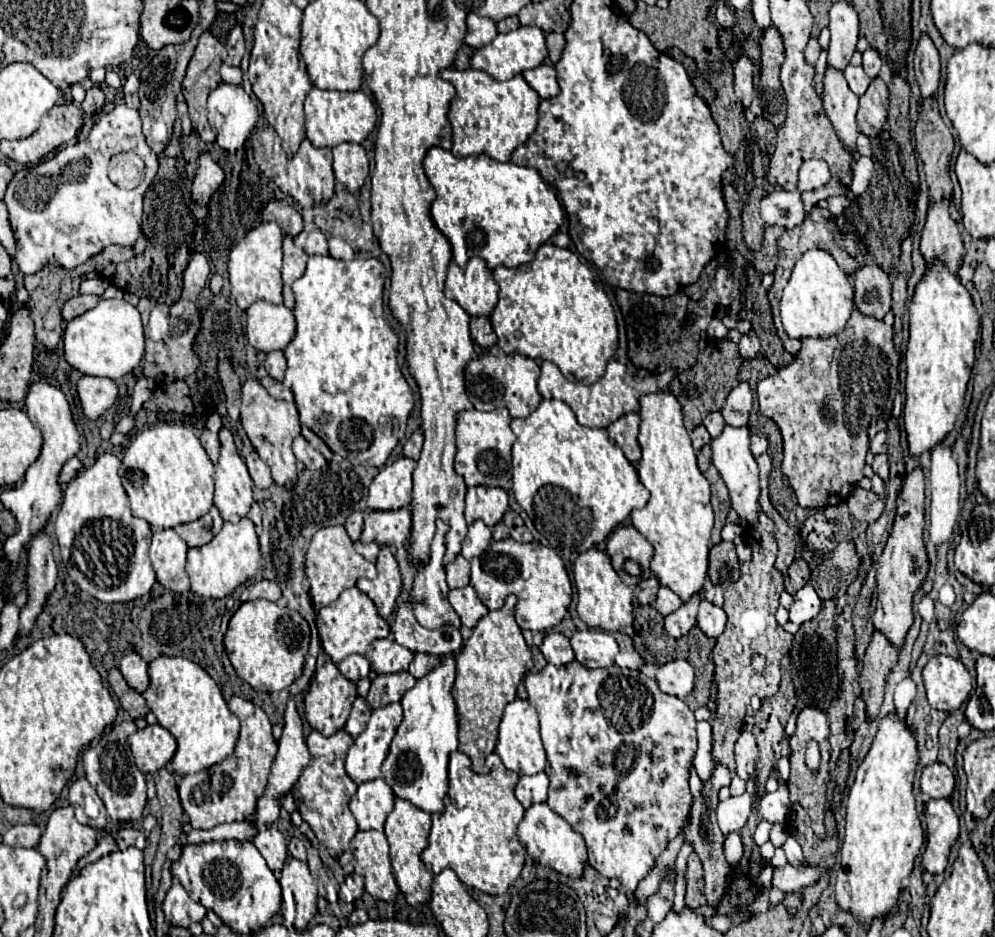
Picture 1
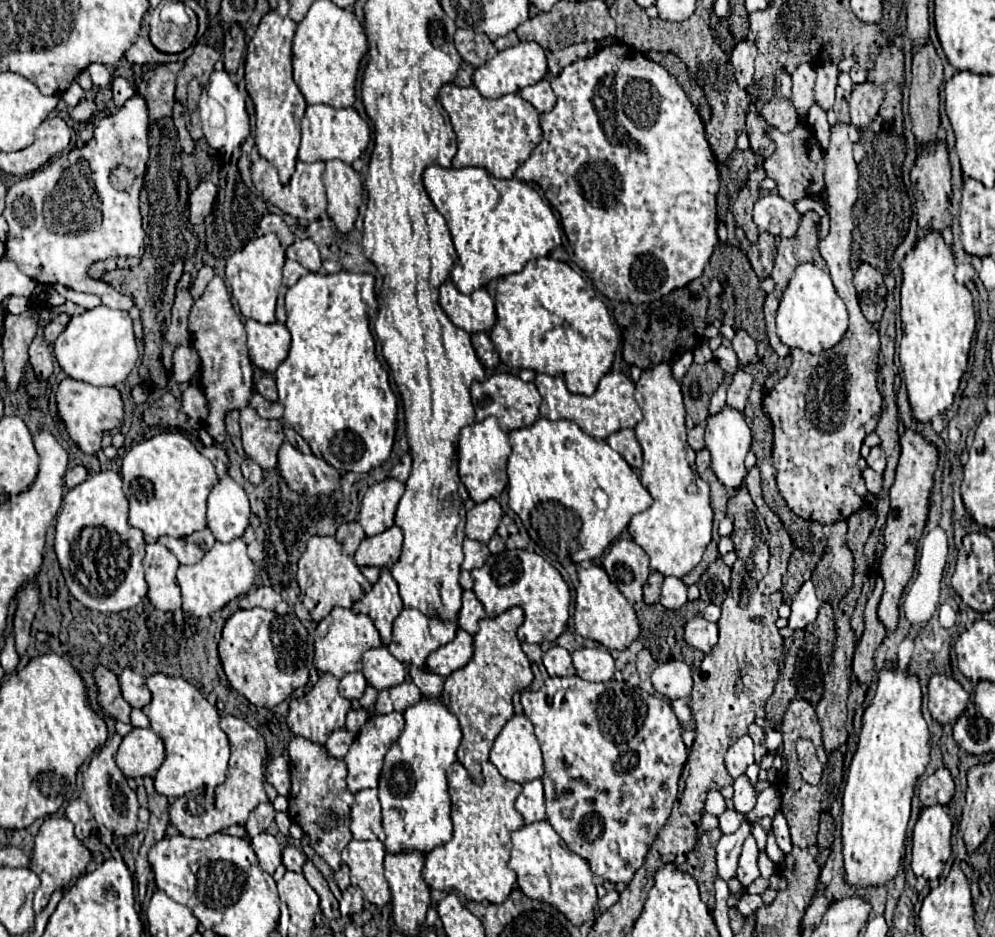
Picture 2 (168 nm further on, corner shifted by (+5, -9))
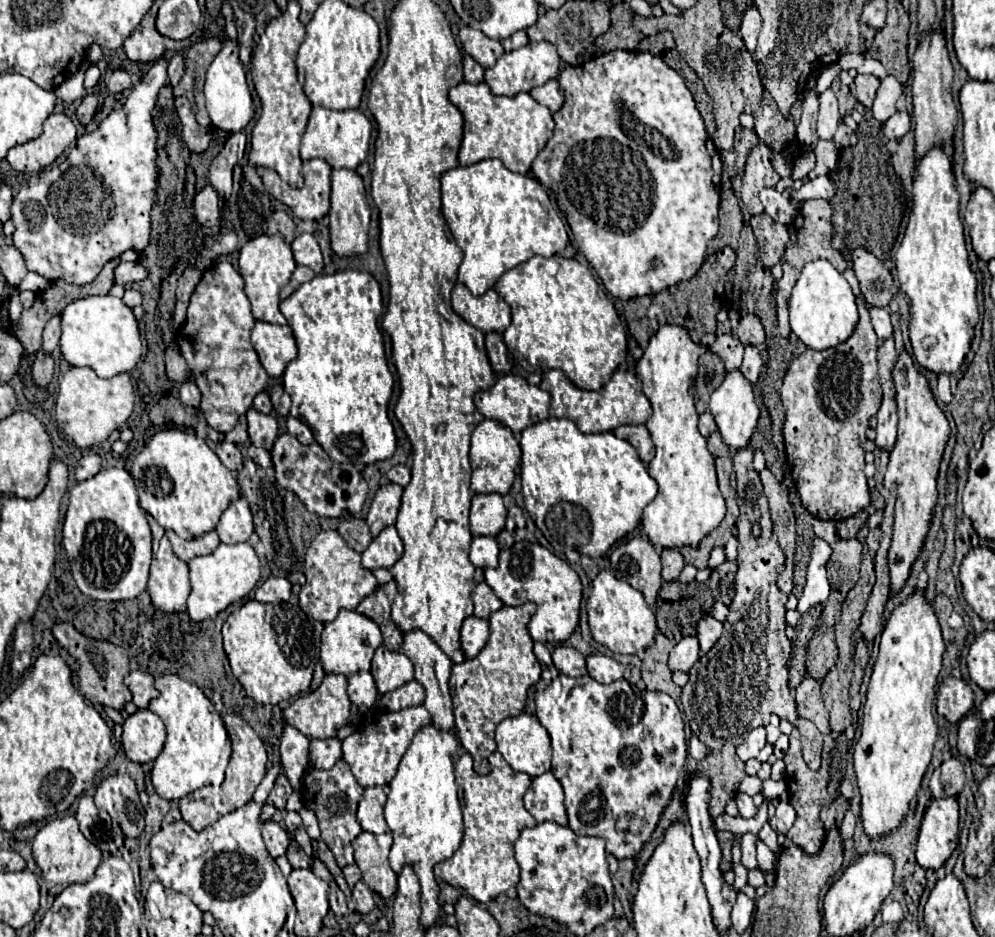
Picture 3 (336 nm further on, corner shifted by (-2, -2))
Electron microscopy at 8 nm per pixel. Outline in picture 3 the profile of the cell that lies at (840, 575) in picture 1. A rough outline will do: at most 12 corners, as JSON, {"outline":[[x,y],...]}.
{"outline":[[814,522],[816,536],[832,544],[830,588],[847,593],[856,586],[862,544],[842,540],[836,522]]}

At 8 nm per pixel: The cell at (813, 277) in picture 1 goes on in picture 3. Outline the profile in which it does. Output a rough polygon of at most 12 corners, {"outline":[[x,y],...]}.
{"outline":[[808,262],[790,328],[812,350],[850,338],[856,298],[828,262]]}

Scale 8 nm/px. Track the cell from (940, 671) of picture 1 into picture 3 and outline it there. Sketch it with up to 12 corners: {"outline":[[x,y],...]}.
{"outline":[[950,676],[940,684],[936,710],[952,724],[974,706],[974,692]]}

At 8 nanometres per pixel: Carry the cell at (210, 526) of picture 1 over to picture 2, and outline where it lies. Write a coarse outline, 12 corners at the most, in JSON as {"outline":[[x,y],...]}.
{"outline":[[209,527],[187,537],[161,537],[183,565],[197,563],[215,543]]}

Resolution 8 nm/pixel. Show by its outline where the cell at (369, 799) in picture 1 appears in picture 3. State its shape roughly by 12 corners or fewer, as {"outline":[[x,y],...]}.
{"outline":[[388,786],[364,790],[358,822],[372,834],[388,832]]}

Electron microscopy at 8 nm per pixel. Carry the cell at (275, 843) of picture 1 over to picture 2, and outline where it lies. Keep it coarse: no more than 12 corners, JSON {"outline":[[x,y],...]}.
{"outline":[[269,833],[251,839],[265,873],[281,865],[283,847]]}

